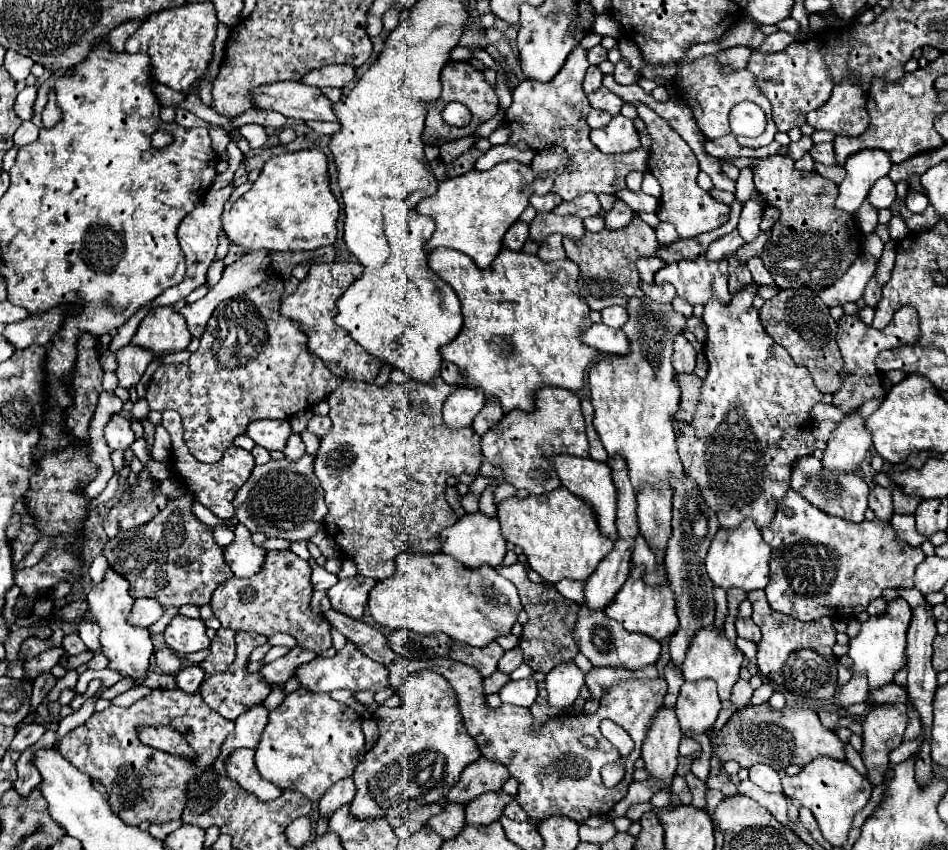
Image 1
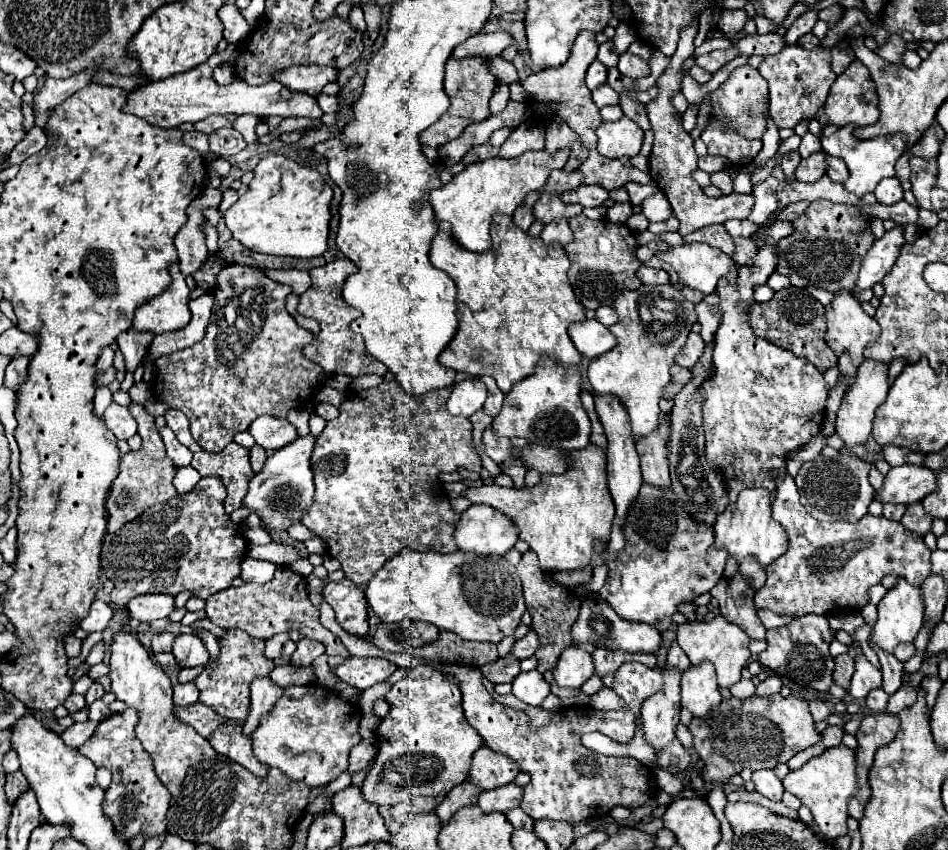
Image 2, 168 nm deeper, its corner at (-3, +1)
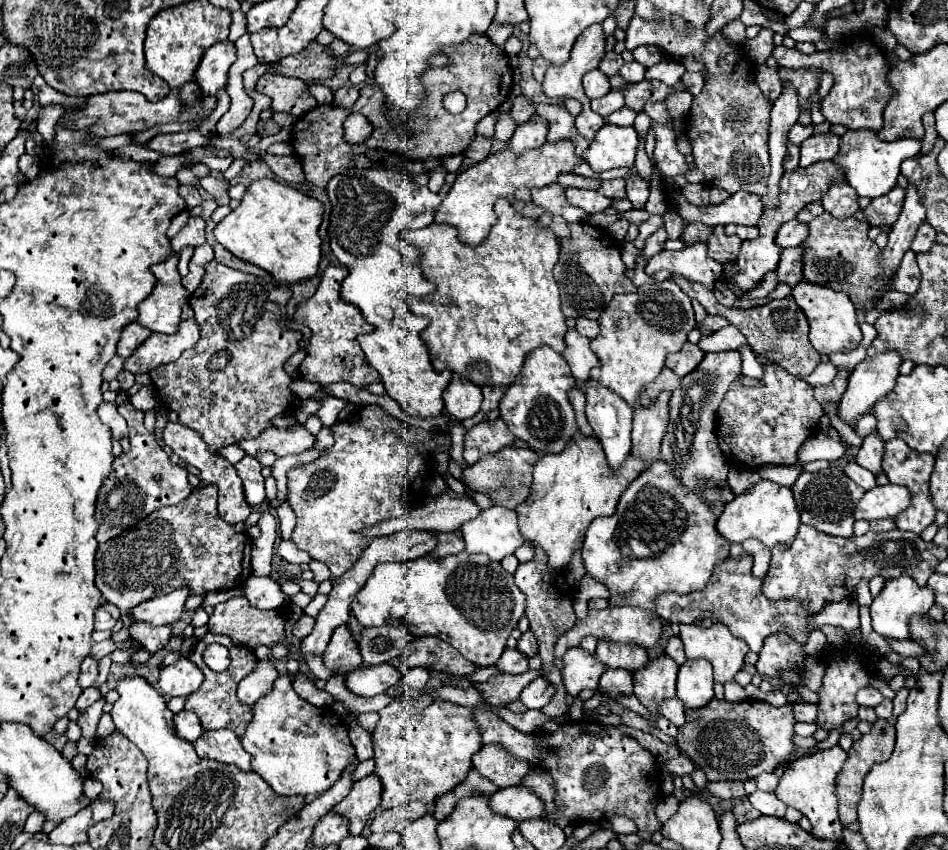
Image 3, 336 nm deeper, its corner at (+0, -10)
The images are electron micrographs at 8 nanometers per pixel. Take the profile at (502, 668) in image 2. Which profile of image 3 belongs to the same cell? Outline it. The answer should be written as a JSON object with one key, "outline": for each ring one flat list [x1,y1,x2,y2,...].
{"outline":[[506,649,504,655,498,659,496,667,498,667,502,673,518,675,518,673,528,671,528,659,524,659,524,657,520,655,520,651,516,651,516,649]]}

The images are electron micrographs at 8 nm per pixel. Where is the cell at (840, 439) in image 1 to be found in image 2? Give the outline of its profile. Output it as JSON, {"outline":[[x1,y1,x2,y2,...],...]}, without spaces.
{"outline":[[865,360,859,366,859,372,855,376,855,384,851,384,851,388,847,388,841,408,837,412,837,434,841,436,841,440,845,442,845,448,851,448,855,444,865,444,869,434,871,434,871,422,875,416,877,406,881,406,887,398,889,392,889,366,879,362,879,360]]}

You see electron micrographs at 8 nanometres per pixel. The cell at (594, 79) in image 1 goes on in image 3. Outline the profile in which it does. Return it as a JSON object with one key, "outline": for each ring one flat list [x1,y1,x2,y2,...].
{"outline":[[594,69,594,71,590,71,590,73,584,75,584,91,586,91,588,99,602,97,602,95,606,95,610,89,612,89,612,87,610,87,610,83,608,83,608,77,606,77,602,71]]}

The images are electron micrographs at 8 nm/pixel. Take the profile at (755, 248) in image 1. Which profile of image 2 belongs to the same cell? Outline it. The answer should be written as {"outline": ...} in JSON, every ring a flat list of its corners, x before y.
{"outline":[[777,220,775,224,771,224,771,226,765,230,765,234,761,234,761,240,763,240,765,244,777,244,781,238,791,236,791,232,793,232,793,224,791,224,791,222,787,222,787,220]]}

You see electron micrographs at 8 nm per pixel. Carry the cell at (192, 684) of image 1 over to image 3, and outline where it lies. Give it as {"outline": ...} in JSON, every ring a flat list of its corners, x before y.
{"outline":[[182,709,180,713,174,715,174,727,176,727,176,733,188,741,198,739,202,735,200,719,192,711,186,711,186,709]]}

